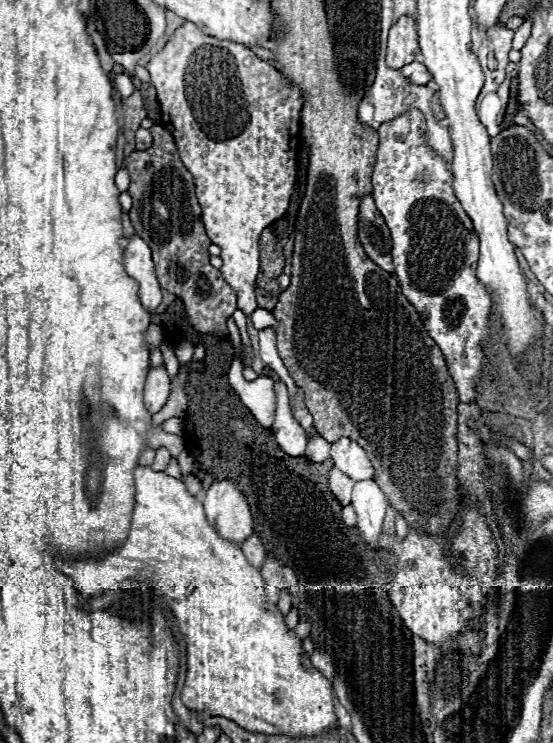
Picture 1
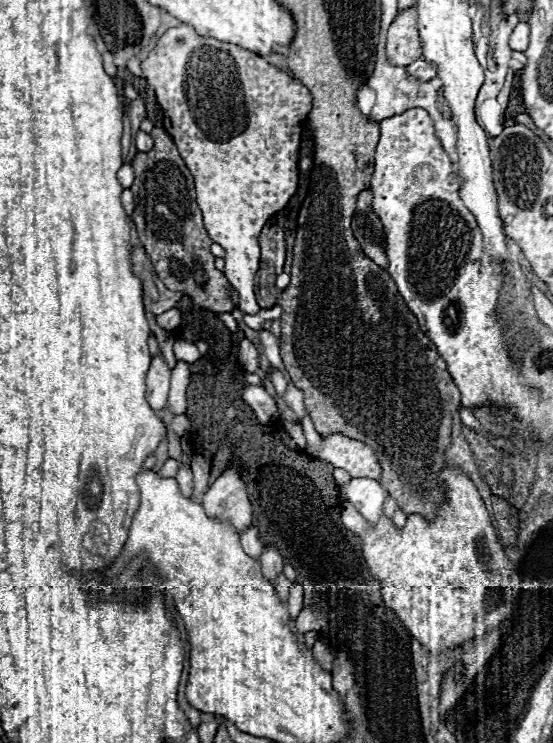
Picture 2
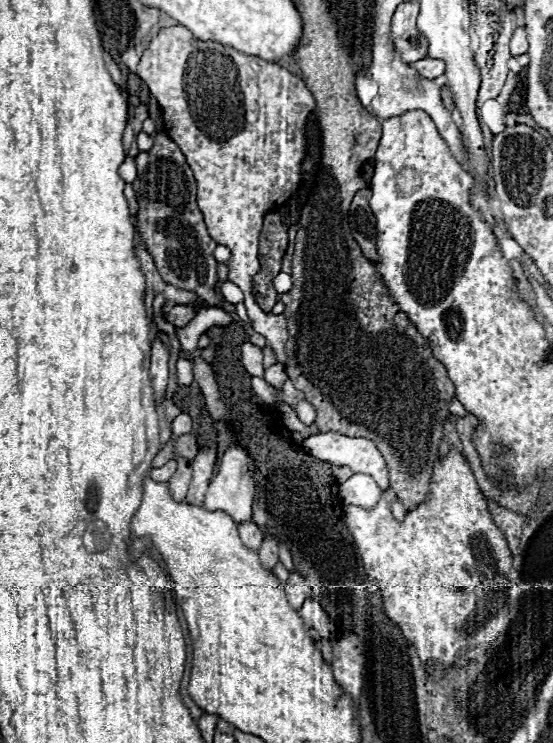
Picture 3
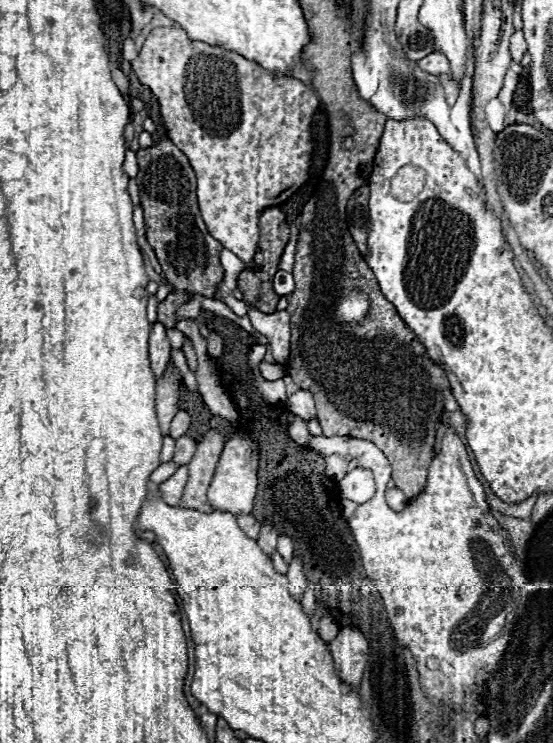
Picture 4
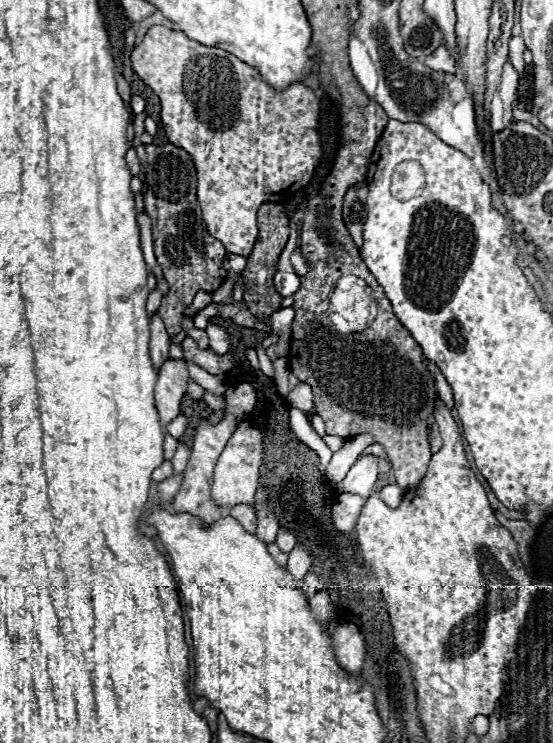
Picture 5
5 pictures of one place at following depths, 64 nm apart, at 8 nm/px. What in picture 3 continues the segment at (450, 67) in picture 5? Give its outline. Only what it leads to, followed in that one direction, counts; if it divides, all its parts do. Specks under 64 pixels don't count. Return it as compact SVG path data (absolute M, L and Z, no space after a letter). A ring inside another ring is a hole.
M422 58L422 60L418 60L418 62L410 64L410 66L412 66L420 76L432 78L432 80L444 74L444 62L442 62L442 60L434 60L434 58Z

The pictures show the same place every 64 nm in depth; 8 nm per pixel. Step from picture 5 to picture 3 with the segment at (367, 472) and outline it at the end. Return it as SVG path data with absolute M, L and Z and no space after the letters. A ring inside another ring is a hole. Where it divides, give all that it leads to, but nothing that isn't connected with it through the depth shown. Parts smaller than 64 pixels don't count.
M352 474L344 484L340 484L340 498L346 504L372 510L372 506L382 498L382 490L368 474Z

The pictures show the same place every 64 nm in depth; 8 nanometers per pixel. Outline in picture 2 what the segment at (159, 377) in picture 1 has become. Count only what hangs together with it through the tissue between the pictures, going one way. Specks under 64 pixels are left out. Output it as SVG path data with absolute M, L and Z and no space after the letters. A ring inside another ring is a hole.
M158 354L150 362L150 370L146 376L146 400L154 412L158 412L166 406L168 386L170 386L170 370L168 370L162 354Z

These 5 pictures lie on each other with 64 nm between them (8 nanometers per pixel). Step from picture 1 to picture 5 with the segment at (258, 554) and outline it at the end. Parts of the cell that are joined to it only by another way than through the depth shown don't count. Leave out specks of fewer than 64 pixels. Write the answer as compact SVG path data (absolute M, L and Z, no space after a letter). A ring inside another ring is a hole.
M234 506L230 508L230 516L234 516L250 534L256 532L256 516L254 516L252 506Z

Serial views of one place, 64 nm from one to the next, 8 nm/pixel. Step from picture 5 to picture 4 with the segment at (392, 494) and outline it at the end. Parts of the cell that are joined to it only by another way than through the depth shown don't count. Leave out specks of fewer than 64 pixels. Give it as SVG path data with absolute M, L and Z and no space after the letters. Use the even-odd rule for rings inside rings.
M396 488L386 490L386 500L388 500L388 504L390 504L396 512L404 510L404 506L406 506L406 498L404 498L404 494L402 494L400 490L396 490Z

